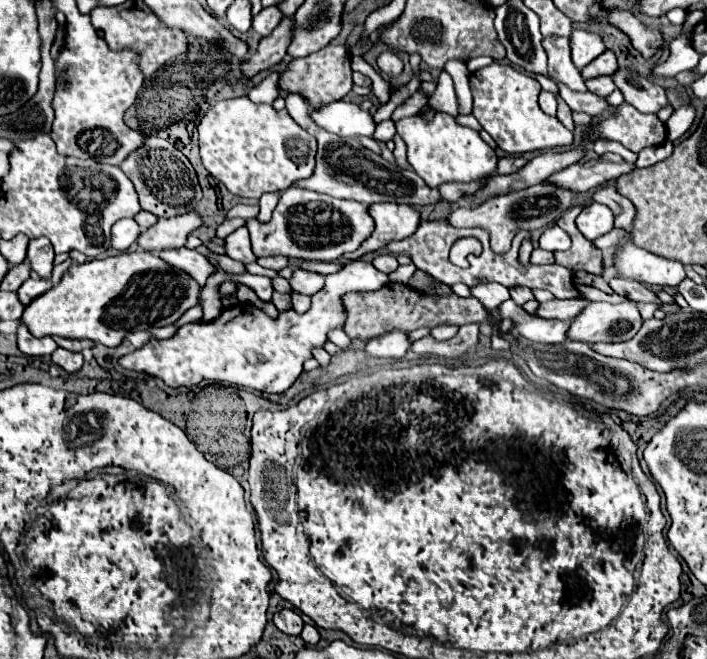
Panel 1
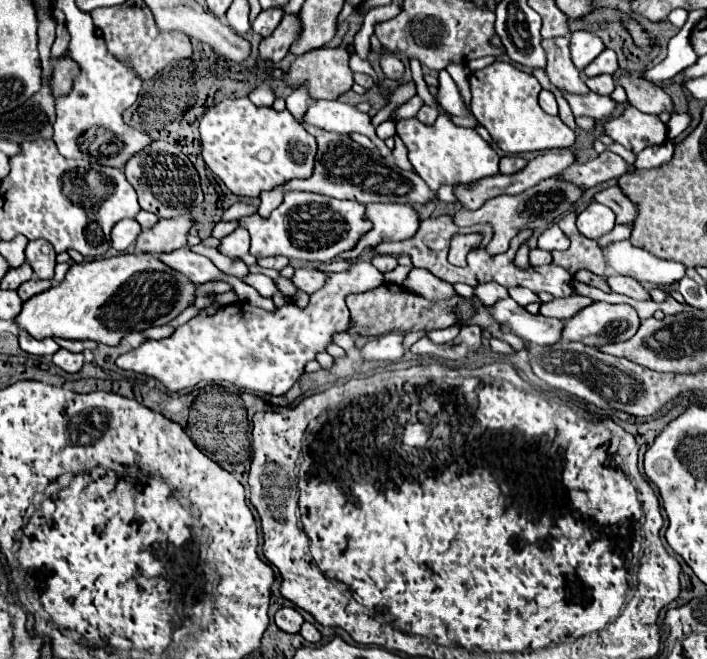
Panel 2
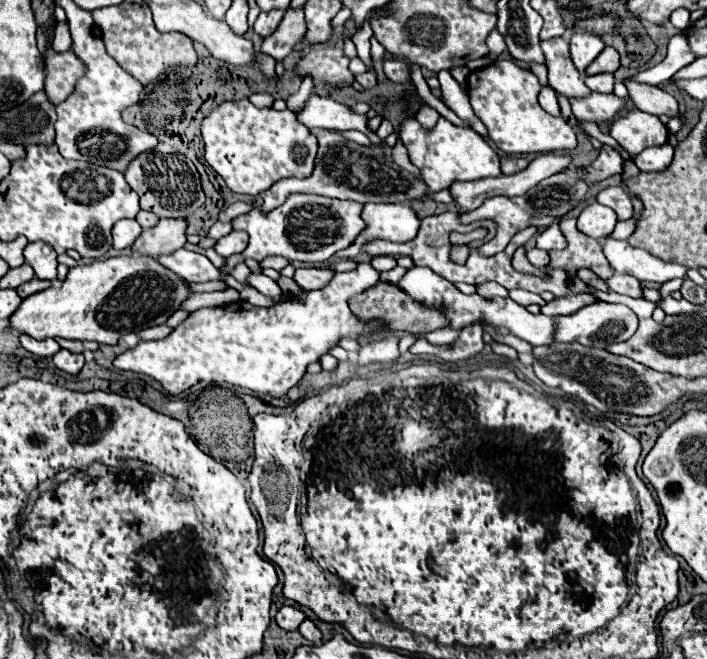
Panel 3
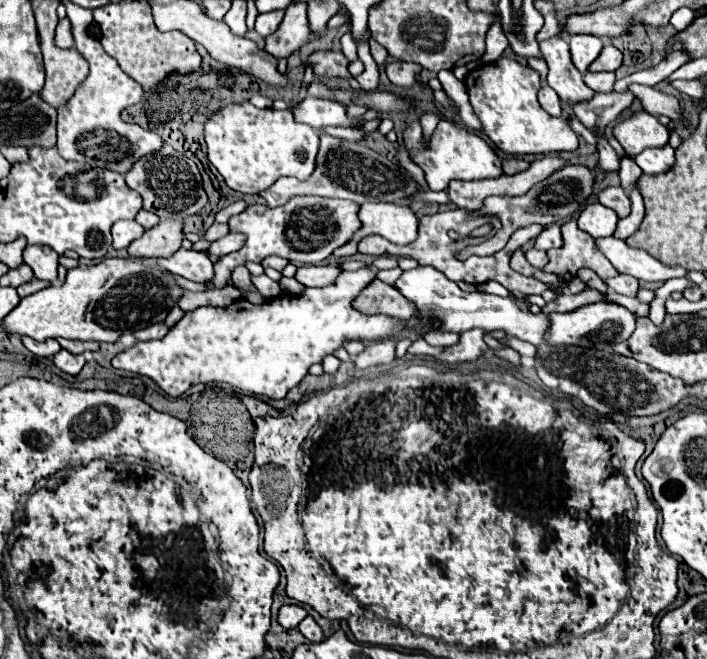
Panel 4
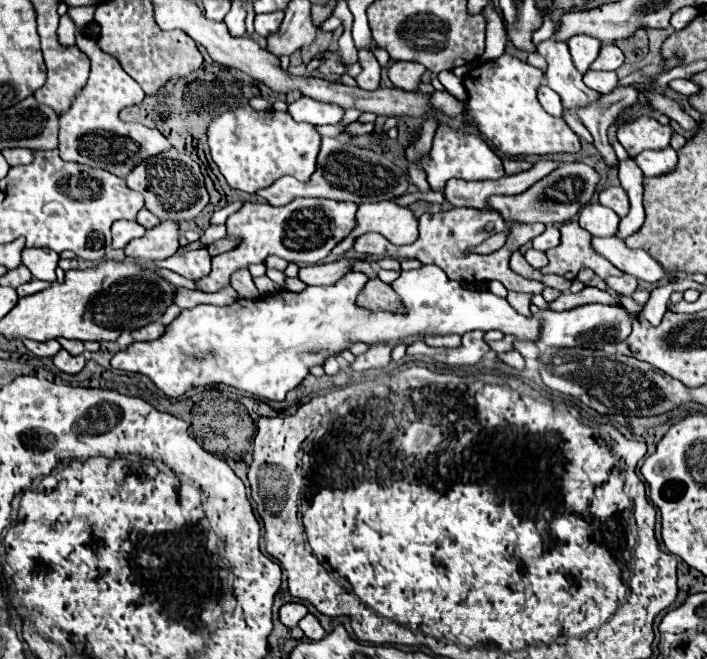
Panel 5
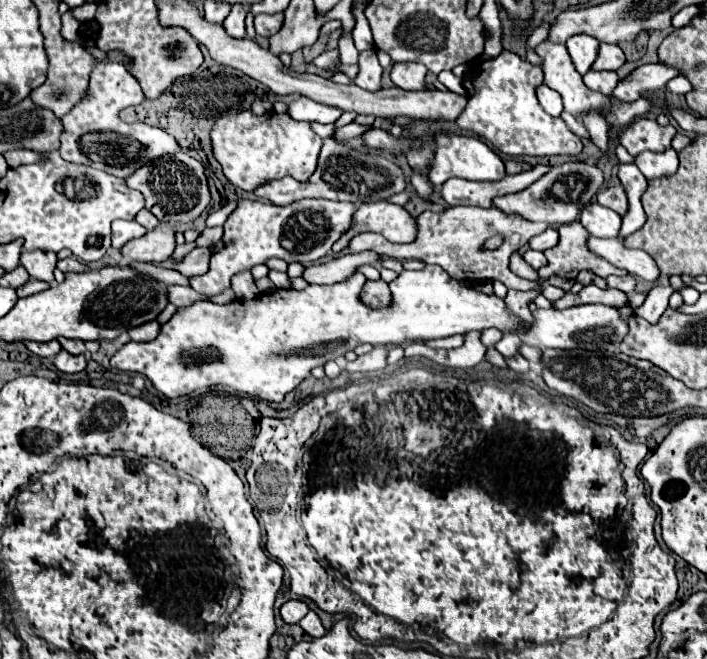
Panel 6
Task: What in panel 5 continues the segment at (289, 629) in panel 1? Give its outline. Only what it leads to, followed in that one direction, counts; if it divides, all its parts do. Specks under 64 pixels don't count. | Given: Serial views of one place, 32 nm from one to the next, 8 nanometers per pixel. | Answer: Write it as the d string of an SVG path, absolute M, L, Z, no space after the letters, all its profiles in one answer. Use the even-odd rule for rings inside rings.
M288 602L280 608L280 620L284 626L296 626L306 614L308 608L302 602Z

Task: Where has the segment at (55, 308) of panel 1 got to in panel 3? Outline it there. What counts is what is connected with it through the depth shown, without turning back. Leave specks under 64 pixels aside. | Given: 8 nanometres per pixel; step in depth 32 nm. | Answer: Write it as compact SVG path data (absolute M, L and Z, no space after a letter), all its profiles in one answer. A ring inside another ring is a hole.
M118 256L70 268L62 286L50 286L44 292L24 298L8 322L10 328L36 340L68 338L116 344L118 338L126 334L126 316L130 332L158 326L180 308L180 302L186 300L186 296L188 288L182 284L180 276L166 270L154 258Z

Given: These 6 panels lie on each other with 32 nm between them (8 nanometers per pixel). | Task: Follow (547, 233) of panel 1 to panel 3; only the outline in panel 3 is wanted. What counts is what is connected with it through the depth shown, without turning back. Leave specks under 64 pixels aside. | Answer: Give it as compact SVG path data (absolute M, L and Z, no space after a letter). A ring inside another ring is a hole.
M558 222L550 224L550 226L548 226L546 230L542 230L542 232L538 234L538 238L536 238L536 248L540 248L540 250L552 250L552 248L560 250L560 248L564 248L564 246L566 246L566 240L564 240L564 236L562 236L562 232L560 232Z

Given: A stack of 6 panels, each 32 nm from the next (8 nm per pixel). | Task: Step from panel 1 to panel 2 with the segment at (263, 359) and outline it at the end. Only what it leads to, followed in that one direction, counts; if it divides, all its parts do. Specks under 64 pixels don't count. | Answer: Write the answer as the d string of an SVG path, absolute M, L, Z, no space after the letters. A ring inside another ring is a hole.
M354 262L350 270L330 274L324 288L310 294L306 308L288 302L282 308L266 312L248 302L234 302L220 306L214 314L200 310L198 316L178 326L172 336L164 340L146 340L132 352L118 356L116 366L152 376L170 392L192 388L204 380L230 382L242 390L284 396L304 374L306 362L316 360L316 354L332 344L334 334L350 332L352 318L346 296L372 290L382 282L382 274L370 262Z

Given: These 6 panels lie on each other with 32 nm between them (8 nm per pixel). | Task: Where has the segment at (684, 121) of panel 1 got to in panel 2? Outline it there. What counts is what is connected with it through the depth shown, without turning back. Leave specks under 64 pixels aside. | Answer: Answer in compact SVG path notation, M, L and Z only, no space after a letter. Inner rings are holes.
M676 112L676 114L670 118L670 122L666 124L666 126L668 126L668 136L672 134L672 138L676 138L688 124L690 124L690 116L688 116L686 112L684 112L684 114Z

